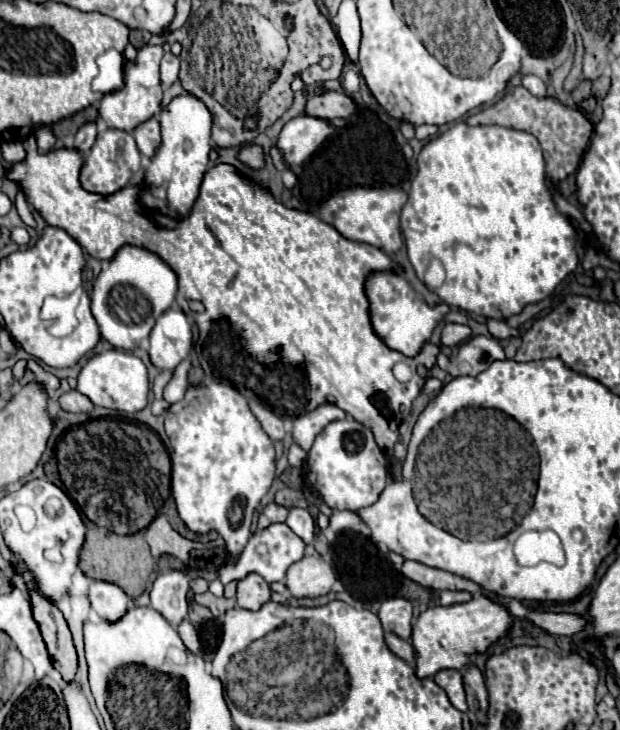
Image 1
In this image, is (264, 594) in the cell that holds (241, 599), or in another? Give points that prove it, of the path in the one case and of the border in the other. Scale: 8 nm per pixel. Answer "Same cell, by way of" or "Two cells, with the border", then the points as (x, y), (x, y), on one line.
Same cell, by way of (253, 600)

